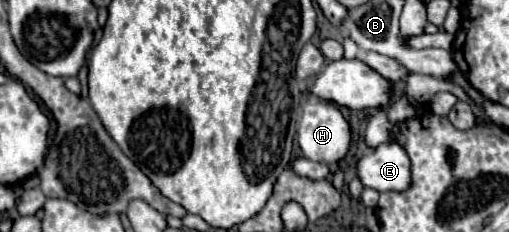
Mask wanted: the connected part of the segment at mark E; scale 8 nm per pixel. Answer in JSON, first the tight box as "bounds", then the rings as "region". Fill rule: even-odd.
{"bounds":[358,140,410,192],"region":[[[396,140],[384,142],[376,146],[372,154],[360,158],[358,176],[366,188],[374,188],[378,192],[404,192],[406,188],[410,188],[410,158],[406,156],[402,144],[398,144]]]}

